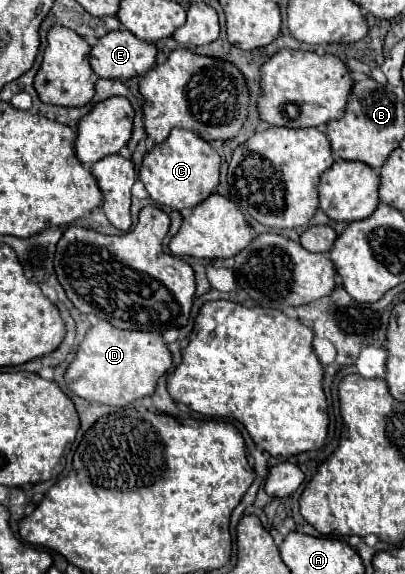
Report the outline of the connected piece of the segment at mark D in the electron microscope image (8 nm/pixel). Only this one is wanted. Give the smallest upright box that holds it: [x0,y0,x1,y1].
[65,321,173,407]

